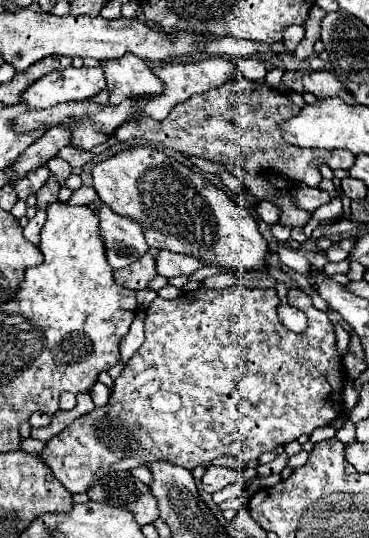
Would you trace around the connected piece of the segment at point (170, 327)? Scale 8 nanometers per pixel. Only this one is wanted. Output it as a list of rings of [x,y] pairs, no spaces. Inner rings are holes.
[[[199,287],[197,291],[189,291],[183,293],[177,299],[163,299],[157,297],[149,309],[147,309],[147,317],[145,317],[145,341],[143,345],[133,353],[133,357],[125,363],[125,369],[121,371],[121,375],[117,377],[117,391],[113,385],[113,393],[107,401],[107,405],[103,407],[95,407],[93,411],[89,411],[87,415],[81,415],[79,419],[75,419],[75,423],[71,423],[69,427],[65,427],[59,435],[55,435],[53,439],[49,439],[43,457],[45,463],[51,467],[51,471],[55,473],[55,477],[63,483],[63,487],[67,487],[67,491],[71,493],[87,493],[95,481],[101,477],[101,469],[103,473],[111,473],[111,471],[127,471],[127,469],[135,469],[141,465],[149,465],[155,461],[167,461],[185,469],[195,469],[195,467],[211,467],[213,461],[219,455],[231,455],[239,461],[255,461],[261,453],[273,451],[279,445],[287,445],[291,441],[295,441],[299,435],[311,435],[317,427],[325,427],[331,425],[331,421],[335,421],[339,415],[345,413],[345,405],[343,405],[343,387],[347,383],[347,373],[343,367],[343,359],[339,355],[337,349],[337,337],[333,331],[333,325],[329,321],[329,317],[315,309],[311,299],[307,297],[305,291],[301,289],[289,289],[287,293],[287,301],[289,305],[301,309],[307,319],[309,325],[303,333],[293,333],[289,329],[285,329],[279,323],[277,317],[277,305],[279,305],[279,297],[275,293],[275,289],[263,289],[263,287],[225,287],[225,289],[207,289],[207,287]]]

